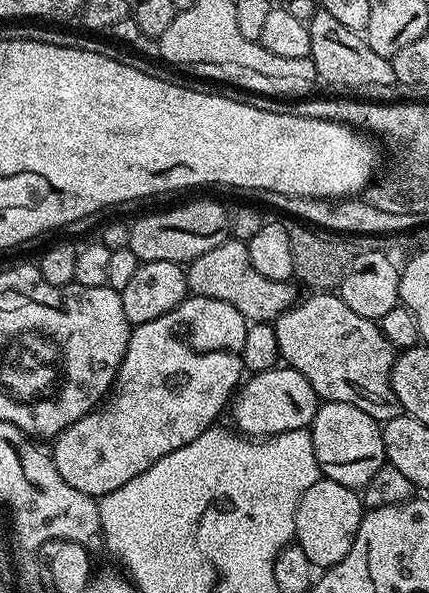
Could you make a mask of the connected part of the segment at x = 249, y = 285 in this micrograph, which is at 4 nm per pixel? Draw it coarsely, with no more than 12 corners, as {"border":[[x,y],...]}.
{"border":[[235,239],[187,262],[191,296],[222,299],[249,323],[298,300],[292,281],[258,275]]}

